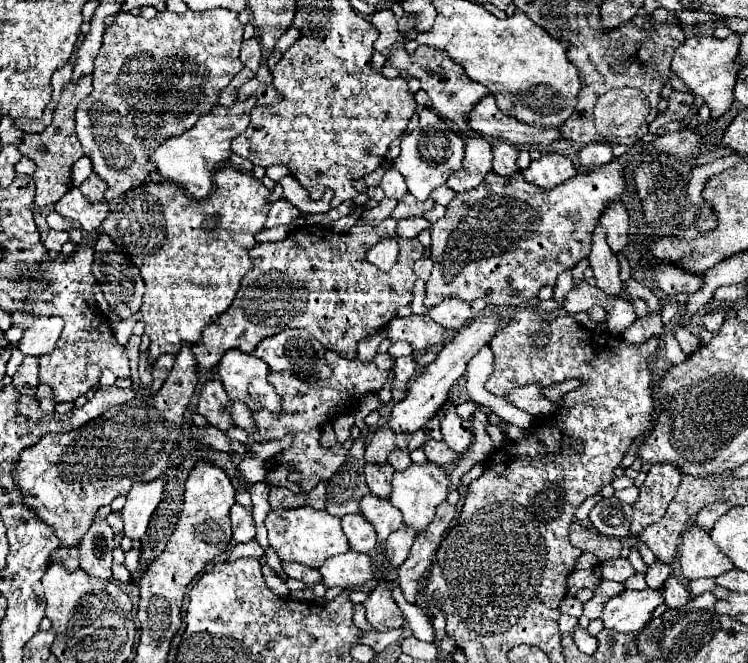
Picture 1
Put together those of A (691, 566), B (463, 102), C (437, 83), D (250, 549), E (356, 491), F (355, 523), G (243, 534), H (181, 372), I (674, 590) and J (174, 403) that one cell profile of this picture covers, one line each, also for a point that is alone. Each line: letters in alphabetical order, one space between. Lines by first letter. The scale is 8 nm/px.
A
B C
D
E
F
G
H J
I

